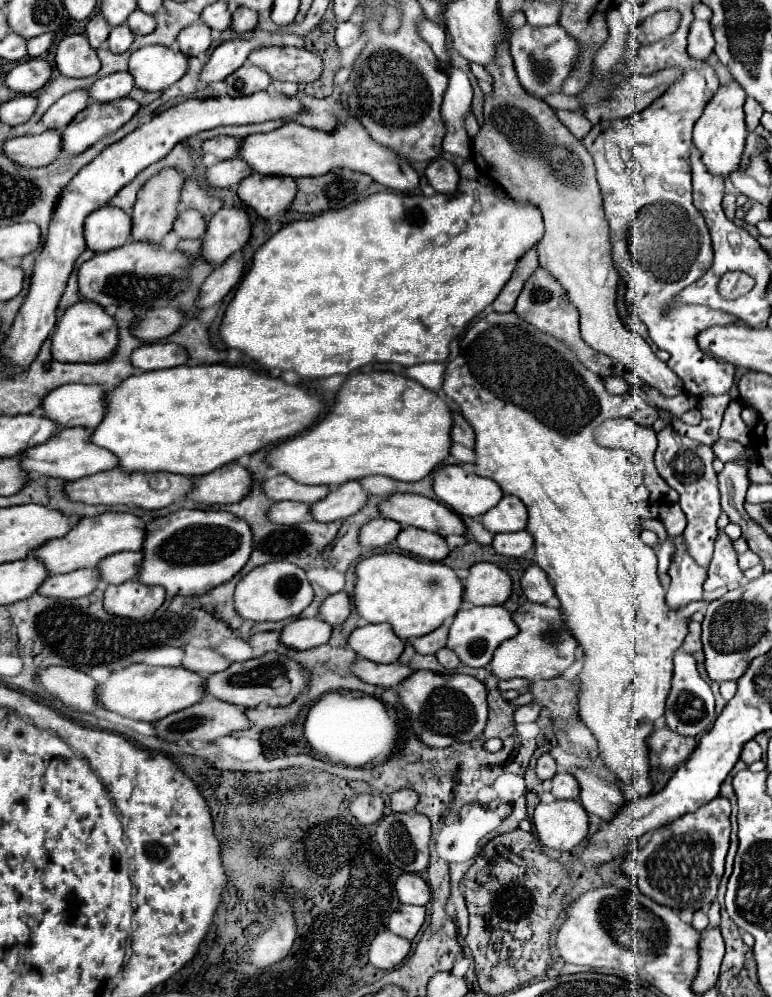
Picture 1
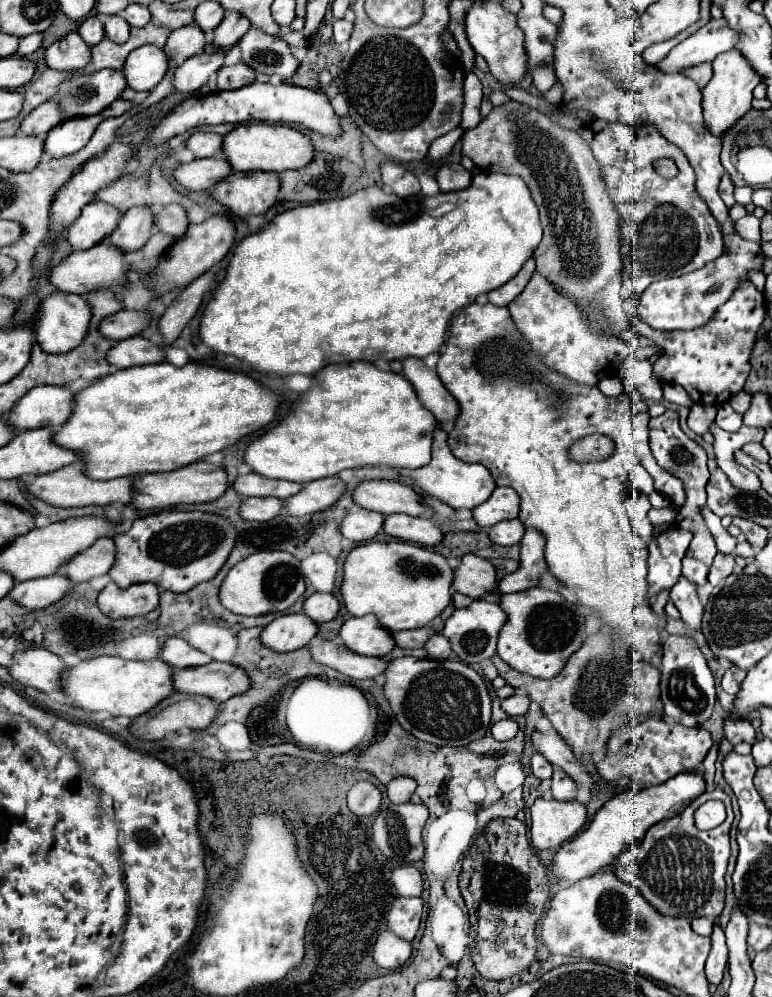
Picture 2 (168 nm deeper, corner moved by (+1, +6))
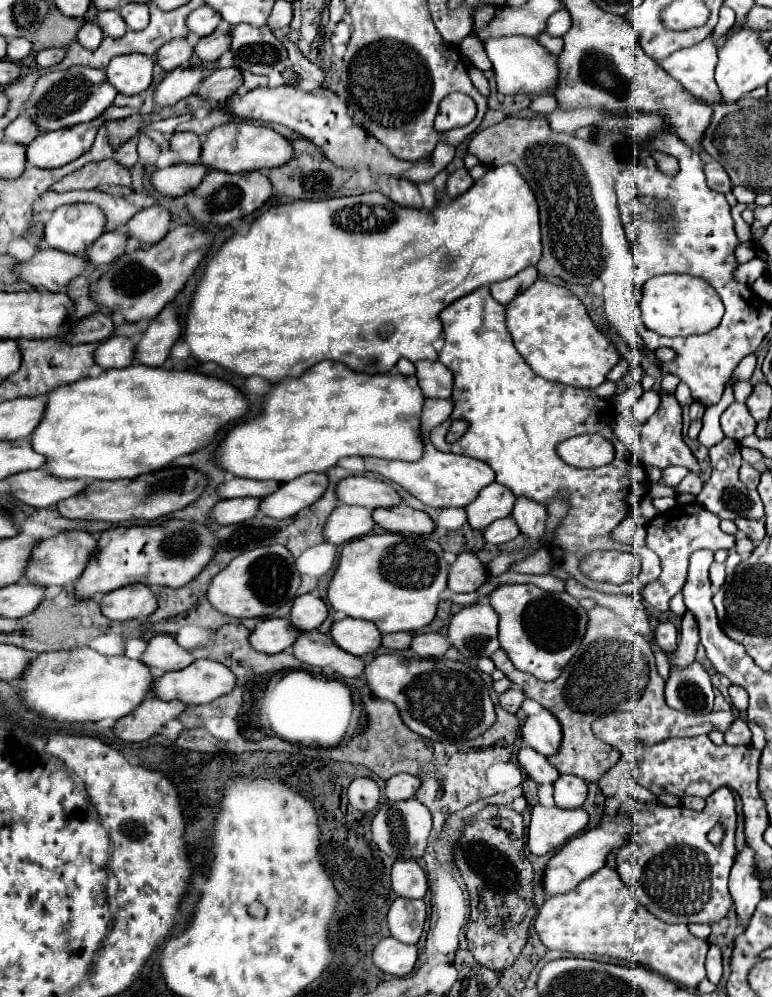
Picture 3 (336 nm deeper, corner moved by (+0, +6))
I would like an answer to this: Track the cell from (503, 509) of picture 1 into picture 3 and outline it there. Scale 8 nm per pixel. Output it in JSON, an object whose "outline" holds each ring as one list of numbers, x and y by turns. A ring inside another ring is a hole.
{"outline":[[492,482,488,488,484,488,474,502,466,506,468,524,474,530,484,530,488,524,492,524,498,518,510,516,514,508,516,496,502,484]]}

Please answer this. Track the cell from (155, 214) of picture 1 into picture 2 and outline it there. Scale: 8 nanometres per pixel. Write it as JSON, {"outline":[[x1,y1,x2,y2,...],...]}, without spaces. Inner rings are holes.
{"outline":[[133,206,123,214,117,230,109,236,109,240,121,250,133,252,147,244,147,240,153,234,153,228,155,228,155,212,149,206]]}

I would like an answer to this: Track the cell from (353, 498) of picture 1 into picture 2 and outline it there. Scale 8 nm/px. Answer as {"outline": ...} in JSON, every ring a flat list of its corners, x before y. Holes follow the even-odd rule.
{"outline":[[339,476,307,482,295,498,287,498,287,512,291,516,315,514,331,508,345,494,345,482]]}

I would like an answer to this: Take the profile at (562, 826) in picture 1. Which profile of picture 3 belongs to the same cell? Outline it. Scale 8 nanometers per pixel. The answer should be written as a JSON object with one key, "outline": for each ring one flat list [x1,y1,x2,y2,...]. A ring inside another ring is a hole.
{"outline":[[536,804,532,808,532,820,528,828,528,848,534,856,544,856,570,838,582,832,588,824,588,814,584,808,562,810,562,808,544,808]]}

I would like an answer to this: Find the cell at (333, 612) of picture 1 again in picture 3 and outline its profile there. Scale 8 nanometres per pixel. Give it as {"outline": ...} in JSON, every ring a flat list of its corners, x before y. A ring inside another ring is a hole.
{"outline":[[304,594,294,600,290,622,292,626,296,626,296,630,308,632,308,630,316,630,326,620,326,616,328,616,328,610,322,598,316,594]]}

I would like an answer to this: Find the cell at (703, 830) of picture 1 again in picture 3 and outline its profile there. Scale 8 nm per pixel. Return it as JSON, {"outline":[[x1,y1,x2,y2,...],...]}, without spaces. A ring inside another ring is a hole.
{"outline":[[722,786,722,788,718,788,712,796,708,796,708,798,706,798,706,808,704,808,702,812,688,810,688,808,684,808,684,806,638,804,638,802,634,802,634,800,624,802,624,804,618,808,618,812,620,812,620,814,628,814,628,816,634,818,634,830,632,830,630,840,628,840,628,842,618,850,618,854,616,854,616,872,620,874,620,880,630,888,632,898,634,898,638,904,642,904,650,914,654,914,656,918,660,918,660,920,664,920,664,922,668,922,668,924,694,924,694,922,698,922,698,924,714,924,714,922,722,920,722,918,728,914,728,910,730,910,732,904,734,904,734,902,732,902,732,896,730,896,730,892,728,892,728,874,730,874,730,868,732,868,732,862,734,862,734,856,736,856,736,842,734,842,734,834,736,834,736,802,734,802,734,796,732,796,732,790,730,790,730,788],[716,824,722,824,722,826,726,828,726,836,724,836,724,840,722,840,722,846,718,846,718,848,712,846,712,844,708,842,708,838,706,838,706,834,708,834]]}

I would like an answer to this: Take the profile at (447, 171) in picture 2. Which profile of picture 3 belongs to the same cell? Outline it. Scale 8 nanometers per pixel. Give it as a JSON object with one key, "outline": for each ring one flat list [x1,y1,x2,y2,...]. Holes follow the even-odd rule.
{"outline":[[460,168,460,170,456,170,456,172,450,174,450,178,446,182,446,194,450,198,456,198,456,196,464,194,472,184,474,184,474,180,470,178,468,170,466,168]]}

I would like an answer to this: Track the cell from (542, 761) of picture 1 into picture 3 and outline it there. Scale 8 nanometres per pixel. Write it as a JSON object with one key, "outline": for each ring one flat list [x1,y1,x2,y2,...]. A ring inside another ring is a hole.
{"outline":[[522,746,520,750,518,750,518,764,526,770,526,774,534,780,534,782,538,782,538,784,544,784,544,782,556,782,558,780,558,770,546,760,546,756,542,756,542,754,538,754,536,750,532,750,532,748,528,748,528,746]]}

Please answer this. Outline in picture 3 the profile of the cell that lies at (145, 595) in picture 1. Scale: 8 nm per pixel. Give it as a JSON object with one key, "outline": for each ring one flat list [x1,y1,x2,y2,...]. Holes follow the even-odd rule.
{"outline":[[144,584,122,586,100,600,102,614,110,620,134,620,150,616,156,610,156,596]]}

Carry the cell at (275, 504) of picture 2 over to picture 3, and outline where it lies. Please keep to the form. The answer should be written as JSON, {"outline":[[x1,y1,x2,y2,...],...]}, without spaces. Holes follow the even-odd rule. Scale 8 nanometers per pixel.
{"outline":[[230,498,220,500,212,510,210,518,218,524,238,524,252,518,258,512,258,498]]}

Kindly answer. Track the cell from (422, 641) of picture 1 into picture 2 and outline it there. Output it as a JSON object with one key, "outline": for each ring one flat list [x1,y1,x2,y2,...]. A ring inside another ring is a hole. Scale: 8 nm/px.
{"outline":[[417,628,417,630,403,630,403,632,395,632,393,638,397,642,397,646,401,648,423,648,425,642,435,634,433,628]]}

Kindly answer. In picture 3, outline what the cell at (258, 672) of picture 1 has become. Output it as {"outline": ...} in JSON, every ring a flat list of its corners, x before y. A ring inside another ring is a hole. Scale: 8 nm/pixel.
{"outline":[[196,660,190,666,176,670,176,672,166,672,152,682,152,696,160,700,180,700,186,706,198,706,198,704,208,704,224,694,228,694,236,684,236,676,232,670,228,670,224,664,214,662,214,660]]}

